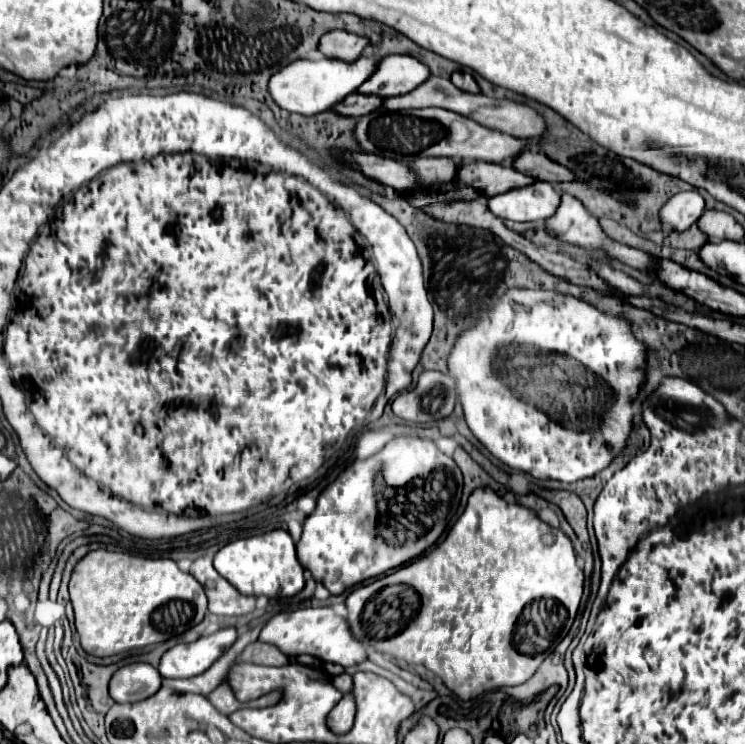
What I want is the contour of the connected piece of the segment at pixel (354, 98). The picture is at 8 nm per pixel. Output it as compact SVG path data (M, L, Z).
M353 93L341 101L341 105L335 105L333 109L339 111L341 115L351 115L351 117L361 117L367 115L383 105L383 99L377 95L363 95L363 93Z

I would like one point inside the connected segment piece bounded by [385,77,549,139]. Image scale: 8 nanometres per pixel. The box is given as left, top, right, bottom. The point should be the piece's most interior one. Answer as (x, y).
(512, 117)

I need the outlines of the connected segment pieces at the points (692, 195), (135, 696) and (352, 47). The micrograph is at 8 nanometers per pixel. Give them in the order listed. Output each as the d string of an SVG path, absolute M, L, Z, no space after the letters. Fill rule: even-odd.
M693 189L677 193L677 197L671 197L665 203L665 209L661 209L661 221L671 225L675 231L685 231L699 221L703 211L705 211L705 199L699 195L699 191Z
M131 663L115 671L109 683L109 695L115 703L135 703L151 697L161 687L161 675L153 665Z
M333 29L321 37L319 49L327 57L337 57L341 61L355 61L367 45L369 39L363 35L355 35L345 29Z

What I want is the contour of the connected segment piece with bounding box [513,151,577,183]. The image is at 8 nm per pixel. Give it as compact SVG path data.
M529 151L521 157L517 157L517 163L513 163L515 169L521 173L537 179L537 181L549 181L549 183L569 183L577 181L577 177L557 161L549 159L545 153L539 151Z

